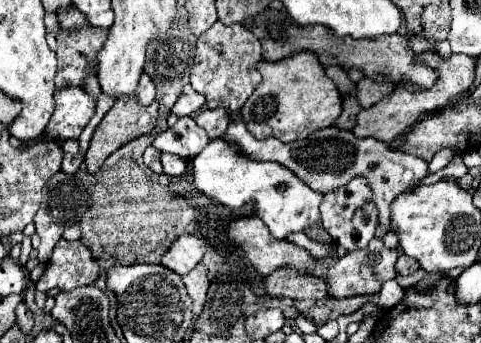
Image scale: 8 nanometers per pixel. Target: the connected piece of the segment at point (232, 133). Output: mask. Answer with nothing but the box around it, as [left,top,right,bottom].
[223,119,427,231]

